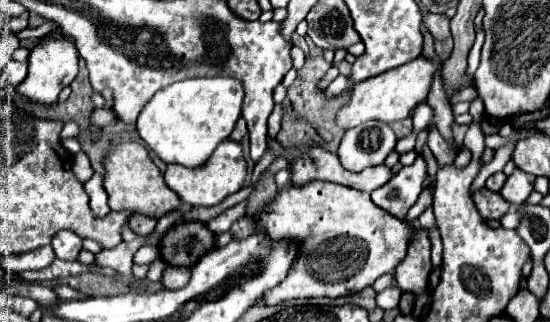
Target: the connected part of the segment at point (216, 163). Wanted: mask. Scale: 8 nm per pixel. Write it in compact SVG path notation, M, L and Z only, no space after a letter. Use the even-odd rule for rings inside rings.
M222 142L212 158L196 168L196 170L184 170L184 166L168 166L166 174L164 174L164 180L166 180L166 186L178 194L178 198L184 202L184 204L190 204L190 206L214 206L214 204L220 204L226 196L238 192L242 186L244 186L244 178L246 178L246 160L244 160L244 154L242 154L242 146L238 142Z

